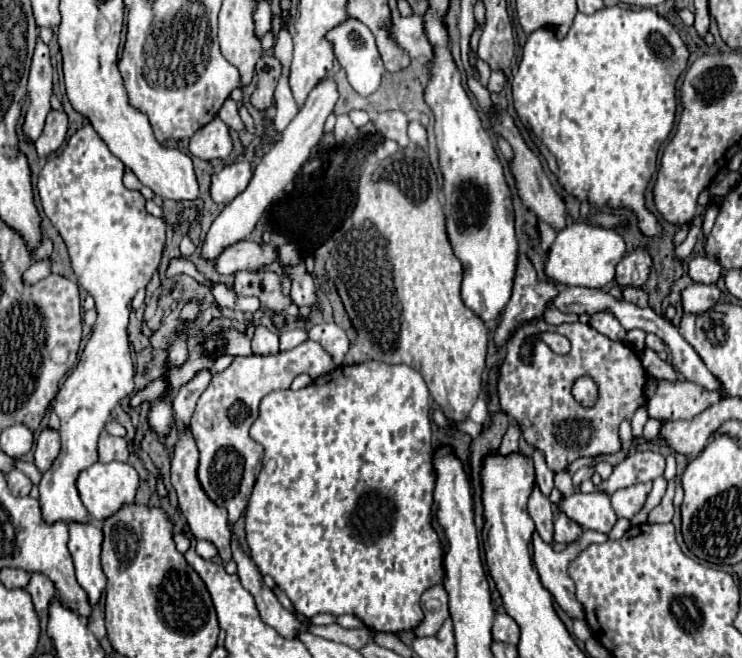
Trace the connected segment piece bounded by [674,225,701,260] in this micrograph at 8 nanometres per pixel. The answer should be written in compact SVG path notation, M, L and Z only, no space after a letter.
M692 225L686 239L675 248L674 257L683 260L690 255L701 232L701 225Z

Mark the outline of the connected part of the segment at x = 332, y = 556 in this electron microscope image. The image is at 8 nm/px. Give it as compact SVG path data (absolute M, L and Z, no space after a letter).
M364 361L358 365L342 365L314 379L308 387L292 391L272 391L260 403L260 417L250 429L250 437L258 441L266 457L262 461L262 471L256 479L252 497L246 507L246 541L252 551L252 559L258 565L262 575L270 575L276 585L290 597L296 611L312 617L316 613L332 615L356 615L370 631L374 633L400 633L412 631L422 621L420 597L426 589L436 587L444 579L442 567L442 549L436 531L432 529L432 489L434 489L434 471L432 471L432 431L430 431L430 393L418 371L408 365L388 365L380 361Z

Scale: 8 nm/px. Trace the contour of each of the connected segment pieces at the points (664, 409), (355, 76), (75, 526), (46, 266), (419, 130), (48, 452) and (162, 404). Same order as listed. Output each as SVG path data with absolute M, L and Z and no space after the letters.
M680 379L676 383L670 381L658 381L658 389L654 393L654 397L648 401L648 415L654 419L692 419L696 415L700 415L700 411L706 411L712 403L718 403L720 391L704 391L704 387Z
M348 17L348 19L344 19L344 23L340 23L340 27L332 27L332 31L328 31L326 39L332 43L334 55L336 55L338 63L344 67L354 91L360 93L362 97L372 95L378 89L382 73L384 73L384 65L382 65L380 53L376 49L376 41L374 41L372 31L364 23L360 23L358 19Z
M92 521L88 523L68 523L70 527L70 541L68 549L74 559L76 579L80 587L88 593L92 605L100 599L106 577L100 567L100 551L102 551L102 531Z
M42 259L42 261L34 261L34 263L26 269L26 273L24 273L22 277L24 277L26 283L36 283L36 281L48 277L50 273L52 273L52 269L50 269L50 259Z
M410 121L408 125L408 137L414 145L418 145L420 149L426 151L428 147L428 141L426 141L426 129L420 125L420 121Z
M50 427L42 429L42 433L38 435L38 441L36 441L36 449L34 449L36 467L44 473L54 463L58 453L60 453L60 435L58 435L58 431L50 429Z
M164 397L162 401L154 403L148 411L148 425L154 427L154 431L164 437L170 431L170 423L172 423L172 397Z

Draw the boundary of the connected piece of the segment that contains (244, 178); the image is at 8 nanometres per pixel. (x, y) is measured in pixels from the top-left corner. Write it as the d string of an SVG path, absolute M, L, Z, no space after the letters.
M242 159L236 163L226 165L220 173L211 176L210 195L215 203L228 204L244 187L248 187L252 179L252 165L250 161Z

